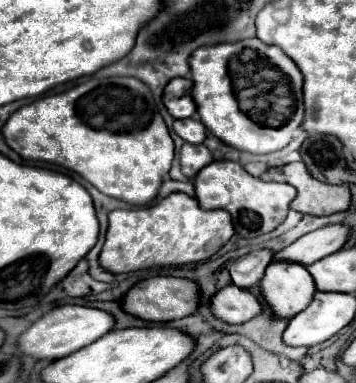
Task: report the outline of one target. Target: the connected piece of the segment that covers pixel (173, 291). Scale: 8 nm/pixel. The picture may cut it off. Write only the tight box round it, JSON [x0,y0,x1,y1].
[123,276,201,322]

